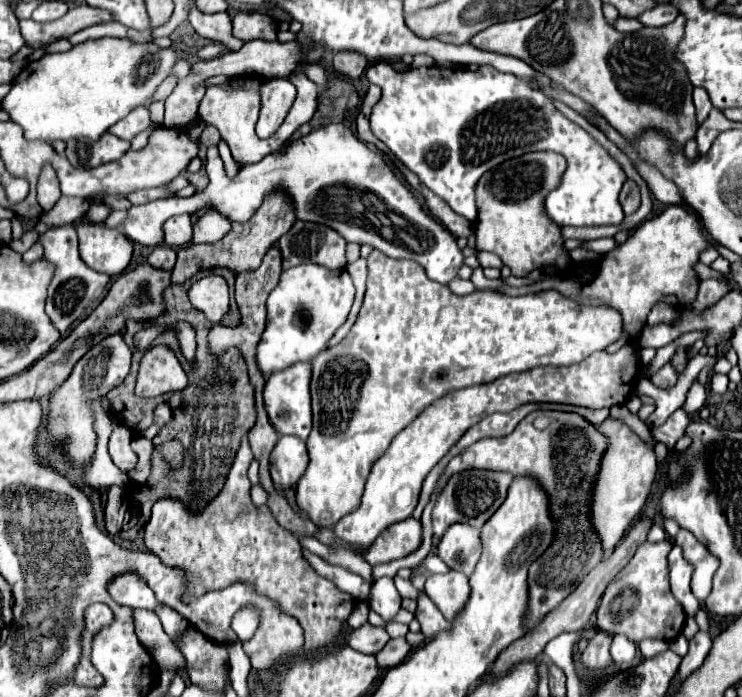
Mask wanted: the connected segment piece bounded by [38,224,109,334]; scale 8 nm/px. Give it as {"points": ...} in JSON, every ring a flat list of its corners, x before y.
{"points":[[71,224,49,229,39,237,38,241,45,248,45,258,57,266,55,276,53,276,51,286,49,286,45,312,51,318,51,322,57,326,57,330,61,334,67,334,67,330,85,316,87,308,95,306,97,300,103,298,103,292,107,290,107,284,109,284,109,276,91,270,79,258,78,236]]}

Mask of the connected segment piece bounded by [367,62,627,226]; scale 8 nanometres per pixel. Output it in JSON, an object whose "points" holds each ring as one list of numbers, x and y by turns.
{"points":[[375,62,367,70,367,80,377,84,383,94,371,112,373,134,387,144,387,148,411,170,421,182,441,196,457,214,467,220,477,218,475,208,475,184,483,172,505,162,507,158,521,156,525,152,551,150,567,160,567,174,559,188,555,188,545,200,547,216,559,226,597,226,597,224,621,224,623,208,619,204,619,192,627,180,619,162,615,162,607,150,581,126,567,120,543,92,533,90,527,82,521,82,515,74,505,74,493,66,479,66,477,70,423,66,407,72,397,72,389,62]]}

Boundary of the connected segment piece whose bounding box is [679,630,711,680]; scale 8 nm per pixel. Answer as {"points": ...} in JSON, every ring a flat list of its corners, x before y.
{"points":[[699,630,699,632,691,638,691,642,689,642,689,652,687,652,687,656,683,658,683,662,681,662,681,666,679,666,679,678,685,680,691,672,695,672,695,670,703,664,705,656,709,654,709,650,711,650,711,634]]}

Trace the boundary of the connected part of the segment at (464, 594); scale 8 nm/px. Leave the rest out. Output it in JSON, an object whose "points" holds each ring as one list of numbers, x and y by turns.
{"points":[[453,570,449,574,431,574,425,584,425,594,437,604,445,620,453,622,453,618,465,608,465,600,469,600,469,578]]}

